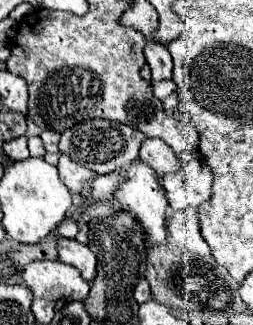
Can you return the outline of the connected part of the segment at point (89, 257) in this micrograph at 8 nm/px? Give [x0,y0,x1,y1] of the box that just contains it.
[58,239,96,283]

